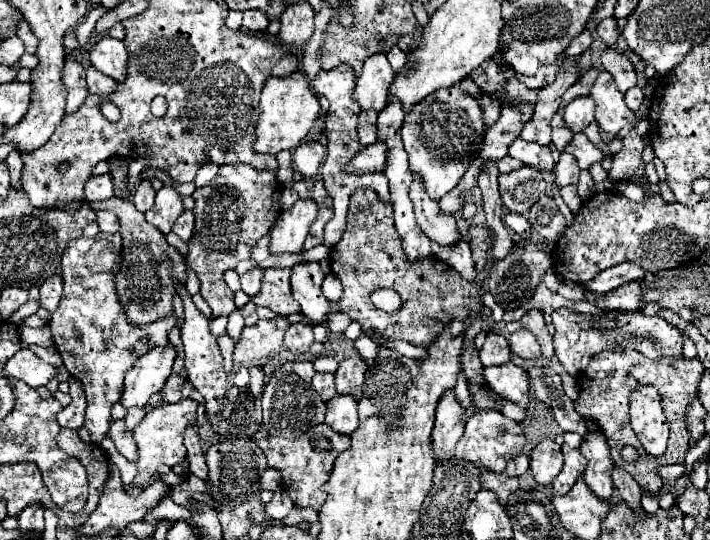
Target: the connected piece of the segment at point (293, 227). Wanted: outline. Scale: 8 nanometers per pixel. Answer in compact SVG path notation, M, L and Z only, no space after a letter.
M299 198L291 210L281 212L279 220L271 230L271 254L301 252L315 216L317 206L309 198Z

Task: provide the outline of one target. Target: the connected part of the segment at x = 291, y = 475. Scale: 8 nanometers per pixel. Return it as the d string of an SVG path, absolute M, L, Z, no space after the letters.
M325 422L319 426L313 426L311 430L307 430L305 434L301 434L299 438L293 438L293 440L277 438L277 436L269 434L267 428L265 430L261 428L255 434L255 442L265 452L267 466L277 468L281 472L283 488L295 502L295 506L315 508L315 510L319 510L319 506L323 504L325 494L321 492L321 484L327 480L327 474L331 472L331 466L333 466L337 454L341 454L343 450L347 450L351 446L351 438L347 434L339 434L339 432L331 430L331 426L327 426Z

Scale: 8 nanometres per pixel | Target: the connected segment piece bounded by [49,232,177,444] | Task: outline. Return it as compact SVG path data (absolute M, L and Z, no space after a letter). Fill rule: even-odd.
M99 234L97 238L77 238L67 246L61 258L61 278L63 278L63 298L59 308L49 320L55 348L63 358L63 366L83 384L87 396L87 418L85 428L91 434L91 440L99 444L109 432L111 406L119 402L123 392L125 374L139 360L133 352L137 342L145 342L149 350L167 346L167 332L177 324L177 316L161 318L153 324L153 330L139 330L125 320L123 308L119 304L113 276L119 268L121 254L121 234ZM101 242L101 250L95 244Z

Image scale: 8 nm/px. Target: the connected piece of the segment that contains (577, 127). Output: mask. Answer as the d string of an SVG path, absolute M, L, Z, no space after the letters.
M579 96L565 106L563 120L573 134L581 132L589 122L593 122L593 118L595 118L595 100L589 96Z

